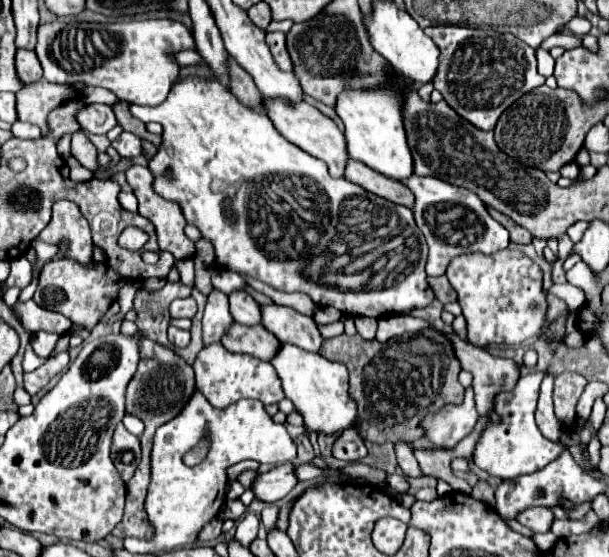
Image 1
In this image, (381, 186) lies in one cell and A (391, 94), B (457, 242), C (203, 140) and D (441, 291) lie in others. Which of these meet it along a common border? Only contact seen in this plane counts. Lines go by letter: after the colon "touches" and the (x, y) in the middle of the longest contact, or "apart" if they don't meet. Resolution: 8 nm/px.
A: touches (373, 168)
B: touches (408, 190)
C: touches (360, 186)
D: apart

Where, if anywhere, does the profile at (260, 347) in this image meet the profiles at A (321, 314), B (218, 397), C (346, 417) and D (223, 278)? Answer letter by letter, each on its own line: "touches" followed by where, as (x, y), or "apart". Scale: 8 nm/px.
A: apart
B: touches (243, 353)
C: touches (275, 352)
D: apart

